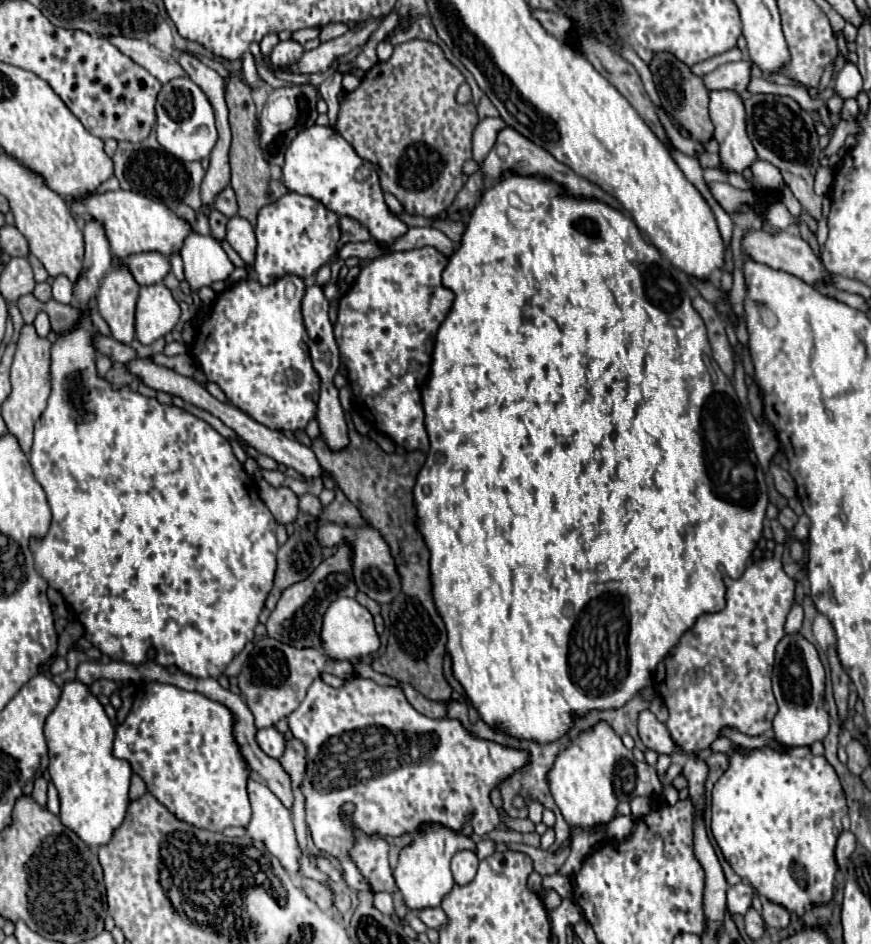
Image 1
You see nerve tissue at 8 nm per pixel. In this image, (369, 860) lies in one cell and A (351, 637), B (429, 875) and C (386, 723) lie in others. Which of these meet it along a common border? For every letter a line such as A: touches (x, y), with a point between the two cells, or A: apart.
A: apart
B: touches (394, 879)
C: touches (352, 845)

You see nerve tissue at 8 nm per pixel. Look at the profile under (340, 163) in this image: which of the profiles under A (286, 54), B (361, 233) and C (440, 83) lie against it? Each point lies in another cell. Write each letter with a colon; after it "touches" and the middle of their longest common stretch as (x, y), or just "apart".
A: apart
B: touches (358, 222)
C: touches (354, 148)

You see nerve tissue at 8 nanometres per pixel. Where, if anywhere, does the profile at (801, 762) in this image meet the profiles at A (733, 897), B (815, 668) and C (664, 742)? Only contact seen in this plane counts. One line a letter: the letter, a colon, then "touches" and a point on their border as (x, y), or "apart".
A: touches (751, 885)
B: touches (795, 746)
C: apart

